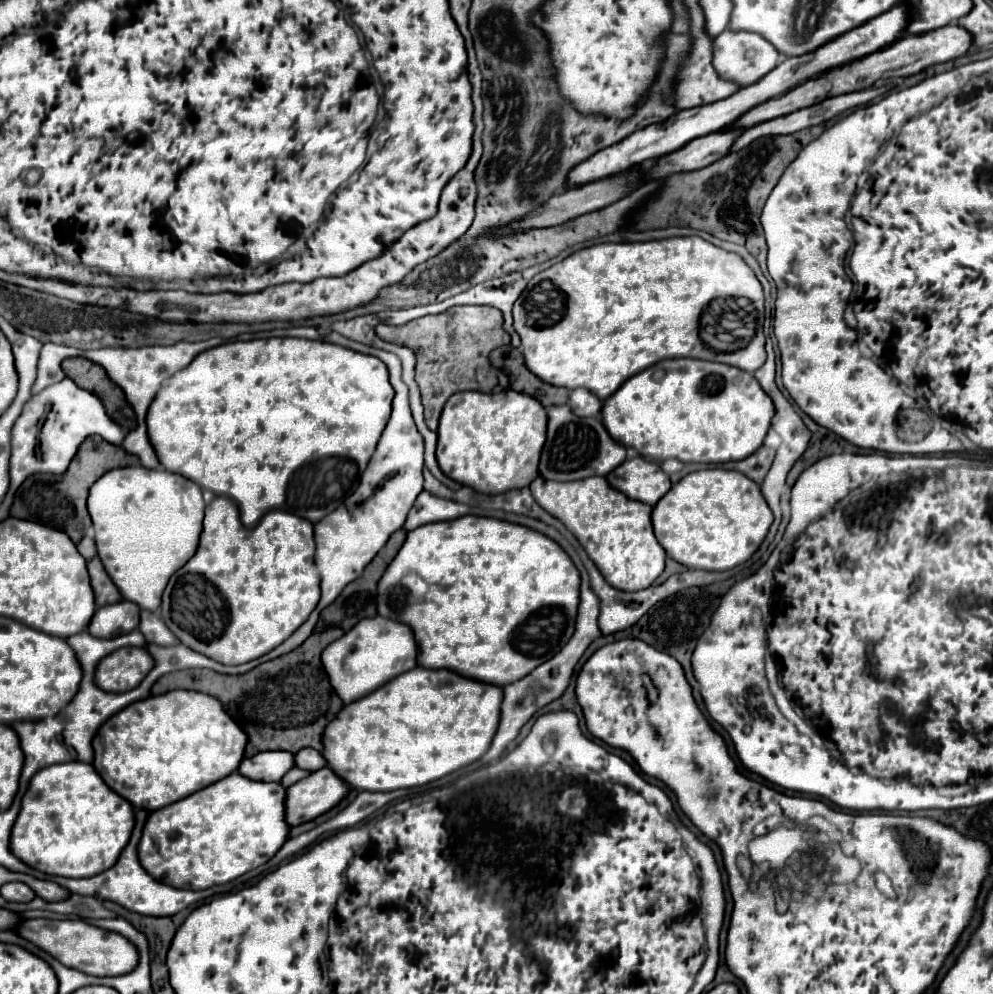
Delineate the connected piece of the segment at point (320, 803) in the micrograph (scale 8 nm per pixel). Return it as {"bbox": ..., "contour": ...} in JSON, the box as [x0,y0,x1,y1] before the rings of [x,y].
{"bbox":[284,768,346,826],"contour":[[[320,768],[306,778],[286,788],[284,814],[290,826],[304,824],[316,816],[334,808],[346,794],[346,782],[342,782],[330,768]]]}

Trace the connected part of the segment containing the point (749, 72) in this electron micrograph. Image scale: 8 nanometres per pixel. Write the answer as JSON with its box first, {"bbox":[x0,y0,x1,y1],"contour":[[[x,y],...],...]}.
{"bbox":[712,30,782,88],"contour":[[[724,30],[720,36],[714,38],[712,62],[714,62],[714,68],[716,68],[718,76],[720,76],[722,80],[728,80],[728,82],[738,84],[740,88],[758,82],[758,80],[760,80],[762,76],[766,76],[772,68],[776,68],[780,60],[782,60],[782,56],[778,54],[778,50],[772,48],[772,44],[770,44],[768,40],[764,40],[762,36],[758,36],[758,34]]]}

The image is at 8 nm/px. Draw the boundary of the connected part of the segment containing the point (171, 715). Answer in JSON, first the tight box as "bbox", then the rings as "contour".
{"bbox":[92,690,246,810],"contour":[[[170,690],[138,700],[110,716],[92,740],[94,768],[132,806],[158,810],[236,772],[246,734],[212,696]]]}

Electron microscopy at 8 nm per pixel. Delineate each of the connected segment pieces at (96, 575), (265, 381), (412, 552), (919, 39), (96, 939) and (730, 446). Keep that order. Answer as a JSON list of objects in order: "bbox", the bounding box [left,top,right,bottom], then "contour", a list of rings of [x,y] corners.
[{"bbox":[88,556,122,606],"contour":[[[98,556],[94,560],[88,560],[88,574],[90,574],[90,584],[92,584],[92,590],[94,590],[96,606],[116,604],[116,602],[122,600],[118,588],[114,586],[110,576],[106,574],[106,570],[104,570]]]},{"bbox":[146,338,394,528],"contour":[[[262,338],[262,340],[250,340],[250,342],[228,342],[228,344],[210,348],[206,352],[200,352],[190,366],[186,366],[182,372],[176,372],[170,380],[166,380],[166,384],[162,384],[156,400],[148,408],[146,424],[148,424],[150,444],[154,444],[154,452],[158,452],[160,464],[168,472],[180,474],[196,482],[202,490],[210,490],[218,496],[226,496],[234,500],[234,504],[240,510],[240,520],[248,528],[254,526],[268,510],[276,510],[276,508],[296,514],[300,518],[306,518],[314,524],[324,516],[328,516],[330,512],[334,512],[358,486],[360,476],[368,466],[368,460],[376,450],[376,444],[386,426],[386,420],[390,418],[392,398],[394,398],[394,390],[388,382],[388,368],[382,364],[382,360],[374,356],[366,356],[350,348],[342,348],[338,344],[328,344],[320,340]]]},{"bbox":[376,516,580,686],"contour":[[[462,516],[458,520],[448,520],[448,522],[432,522],[432,524],[424,524],[418,526],[414,532],[408,532],[404,546],[400,548],[400,552],[396,554],[396,558],[388,564],[384,576],[378,582],[378,590],[376,590],[376,610],[378,616],[382,618],[398,618],[402,624],[412,628],[414,640],[416,640],[416,648],[418,648],[418,666],[422,668],[432,668],[432,670],[452,670],[458,672],[464,678],[472,678],[478,682],[486,682],[486,684],[494,684],[494,686],[506,686],[512,684],[520,678],[524,678],[528,672],[532,672],[536,666],[540,666],[542,662],[546,662],[548,658],[552,658],[574,634],[574,620],[578,614],[578,602],[580,602],[580,574],[574,568],[572,560],[568,558],[568,554],[548,536],[530,530],[526,526],[518,526],[518,524],[510,524],[504,520],[496,520],[496,518],[484,518],[484,516]]]},{"bbox":[732,24,972,130],"contour":[[[950,24],[950,26],[938,28],[938,30],[932,30],[932,32],[926,32],[926,34],[918,34],[918,36],[906,34],[904,38],[896,40],[890,48],[874,52],[874,54],[870,54],[870,56],[866,56],[862,60],[856,60],[852,64],[846,64],[842,68],[834,68],[828,74],[820,74],[818,78],[806,80],[804,84],[796,86],[794,90],[790,90],[782,98],[770,98],[770,100],[766,100],[766,104],[754,106],[752,110],[746,112],[746,116],[742,116],[740,120],[732,122],[732,126],[740,128],[740,130],[748,130],[748,128],[752,128],[756,124],[774,120],[778,116],[792,114],[794,110],[808,108],[812,104],[818,104],[818,102],[822,102],[822,100],[826,100],[830,96],[840,96],[840,94],[846,94],[846,92],[856,92],[856,90],[862,90],[862,88],[870,88],[878,80],[918,74],[920,70],[924,70],[924,68],[928,68],[932,64],[948,62],[952,58],[958,58],[958,56],[966,54],[970,46],[972,46],[970,44],[970,32],[966,32],[964,28],[958,28],[958,24]]]},{"bbox":[14,920,138,976],"contour":[[[22,920],[16,924],[14,932],[54,956],[68,968],[88,972],[90,976],[120,976],[134,970],[138,964],[138,950],[122,934],[96,928],[92,924],[86,924],[84,920]]]},{"bbox":[602,358,774,464],"contour":[[[670,358],[646,368],[622,384],[622,388],[602,404],[602,422],[618,444],[624,444],[626,448],[630,446],[650,460],[678,458],[680,462],[704,464],[744,460],[750,452],[756,452],[764,442],[772,416],[774,404],[750,372],[742,372],[728,364],[692,358]]]}]

